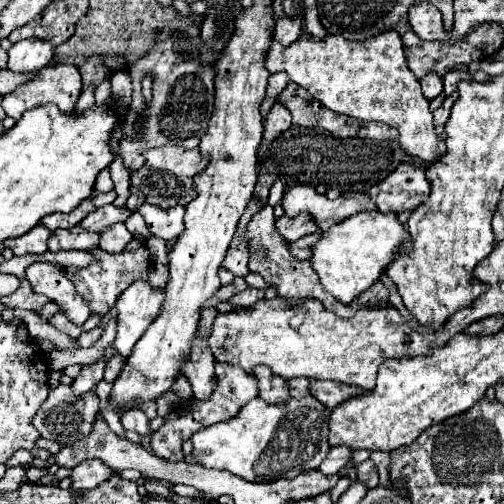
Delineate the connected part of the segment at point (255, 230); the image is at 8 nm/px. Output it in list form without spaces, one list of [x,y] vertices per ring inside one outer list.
[[[266,205],[258,214],[254,214],[254,218],[246,226],[246,240],[248,240],[248,252],[250,252],[248,268],[252,272],[260,272],[262,278],[266,280],[266,284],[272,286],[278,292],[278,296],[284,296],[284,298],[290,298],[290,300],[316,298],[330,312],[334,312],[336,316],[342,316],[342,318],[352,318],[358,312],[358,308],[368,306],[370,300],[356,300],[354,304],[342,304],[332,294],[326,294],[326,290],[322,290],[322,284],[318,282],[318,274],[314,274],[310,262],[308,260],[296,260],[292,256],[290,244],[274,228],[275,220],[273,207]]]

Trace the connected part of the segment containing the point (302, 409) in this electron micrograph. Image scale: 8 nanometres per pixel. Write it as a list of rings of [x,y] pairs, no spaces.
[[[314,396],[306,398],[290,398],[282,406],[266,404],[260,398],[250,400],[238,416],[234,416],[230,422],[218,422],[208,428],[198,430],[192,434],[192,458],[196,464],[204,468],[216,468],[216,470],[226,470],[234,476],[240,476],[248,482],[274,482],[278,478],[294,478],[306,470],[314,470],[322,464],[326,458],[330,446],[328,446],[328,420],[330,420],[330,410],[322,406]]]

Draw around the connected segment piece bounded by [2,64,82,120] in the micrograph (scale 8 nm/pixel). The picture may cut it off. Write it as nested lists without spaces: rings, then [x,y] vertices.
[[[68,64],[46,66],[40,70],[40,74],[34,80],[20,84],[14,92],[2,96],[2,108],[14,120],[18,120],[24,110],[32,110],[32,108],[44,106],[44,104],[56,104],[60,110],[64,110],[64,114],[70,114],[76,106],[80,92],[82,92],[82,78],[74,66],[68,66]]]

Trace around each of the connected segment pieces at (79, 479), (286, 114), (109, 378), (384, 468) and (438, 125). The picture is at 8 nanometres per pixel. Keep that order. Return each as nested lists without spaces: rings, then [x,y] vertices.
[[[94,458],[90,462],[82,462],[72,470],[72,476],[70,476],[72,488],[74,490],[90,490],[114,474],[118,474],[118,472],[112,470],[110,466],[106,466],[104,462],[100,462],[98,458]]]
[[[276,100],[276,104],[272,106],[266,122],[264,122],[264,146],[268,146],[276,136],[280,136],[284,130],[288,130],[292,124],[290,118],[290,110],[286,110],[286,106],[282,106],[282,102]]]
[[[120,354],[112,356],[112,358],[108,360],[108,364],[106,364],[106,370],[104,370],[104,380],[106,380],[106,382],[114,382],[114,380],[116,380],[116,376],[120,374],[120,370],[122,370],[124,362],[126,362],[126,358],[122,358]]]
[[[374,451],[370,455],[370,459],[374,462],[379,473],[379,484],[382,486],[390,486],[389,464],[391,461],[391,452]]]
[[[456,92],[452,96],[446,96],[444,104],[438,110],[434,110],[434,130],[436,130],[436,134],[440,138],[444,138],[444,124],[448,120],[448,116],[450,116],[450,108],[452,108],[454,102],[456,102]]]

